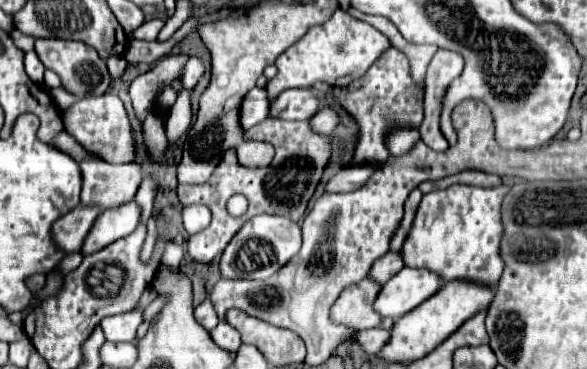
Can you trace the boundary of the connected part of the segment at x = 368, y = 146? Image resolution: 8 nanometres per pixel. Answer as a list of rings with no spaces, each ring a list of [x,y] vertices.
[[[388,47],[368,69],[366,73],[368,81],[352,81],[346,89],[344,87],[334,87],[334,95],[340,99],[340,103],[358,119],[360,125],[360,141],[354,151],[354,163],[364,163],[364,161],[386,161],[390,157],[386,145],[384,145],[384,135],[388,133],[390,127],[394,125],[408,125],[408,127],[418,127],[424,119],[424,91],[414,83],[410,75],[410,61],[402,51]]]

